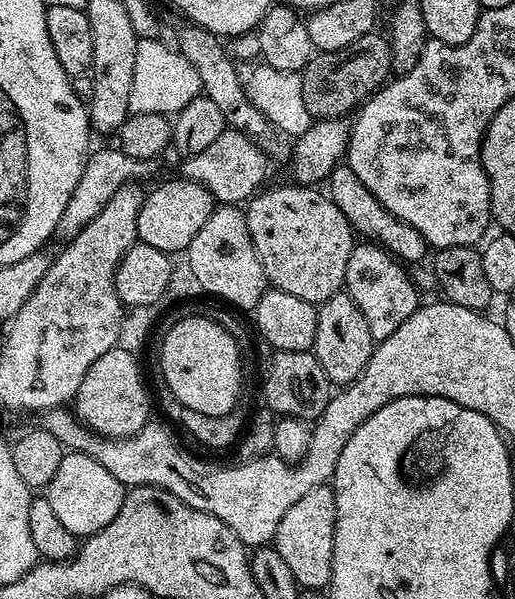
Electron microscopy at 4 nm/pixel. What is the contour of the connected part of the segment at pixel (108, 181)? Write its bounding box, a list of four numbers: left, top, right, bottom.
[56,147,162,240]

